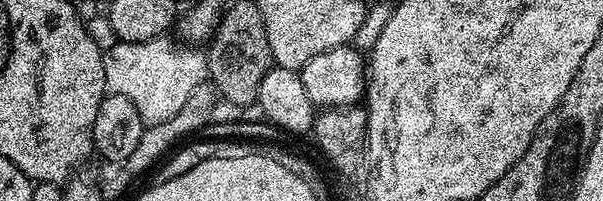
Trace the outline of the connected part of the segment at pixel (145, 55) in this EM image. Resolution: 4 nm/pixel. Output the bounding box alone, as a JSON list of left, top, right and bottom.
[102,36,208,127]

